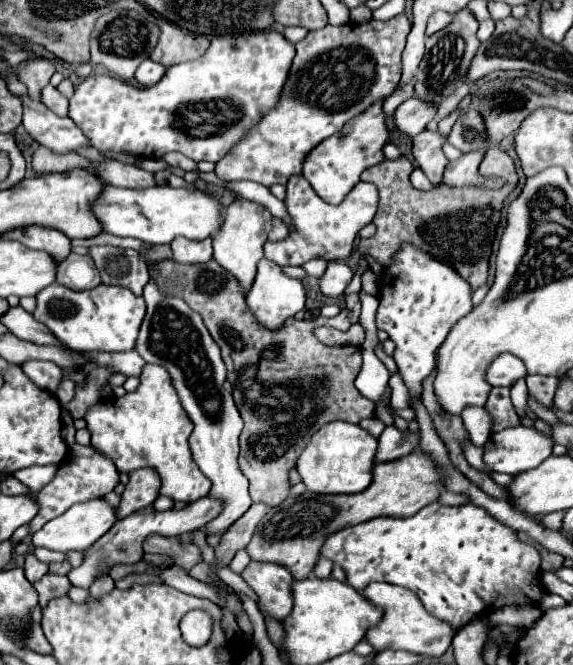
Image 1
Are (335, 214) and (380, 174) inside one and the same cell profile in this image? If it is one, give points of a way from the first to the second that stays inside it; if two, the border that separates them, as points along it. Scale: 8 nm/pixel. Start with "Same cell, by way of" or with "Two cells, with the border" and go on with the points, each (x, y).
Two cells, with the border (361, 181), (372, 183), (378, 189), (378, 209), (375, 213), (375, 216), (373, 217), (372, 222)

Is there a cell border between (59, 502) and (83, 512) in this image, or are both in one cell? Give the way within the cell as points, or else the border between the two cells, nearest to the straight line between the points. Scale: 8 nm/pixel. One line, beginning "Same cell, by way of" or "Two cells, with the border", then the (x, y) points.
Two cells, with the border (31, 535), (39, 531), (51, 519), (55, 519), (55, 517), (59, 517), (59, 515), (68, 511), (73, 505), (103, 498)

